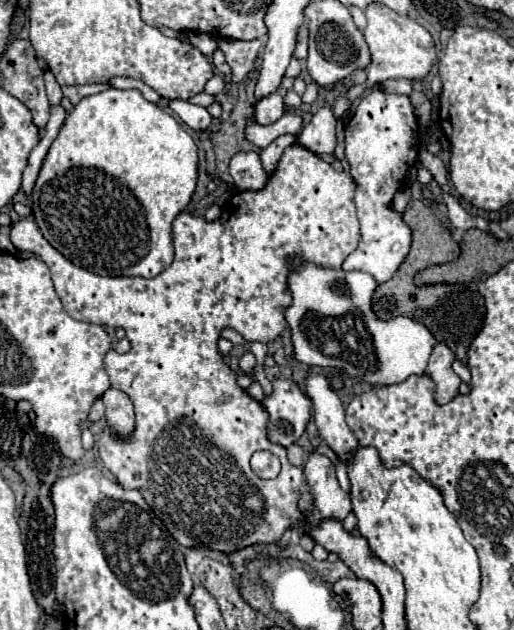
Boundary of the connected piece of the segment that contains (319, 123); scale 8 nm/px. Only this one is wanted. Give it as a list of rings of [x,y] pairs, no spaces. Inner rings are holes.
[[[324,106],[312,116],[310,124],[306,124],[300,134],[296,134],[296,142],[316,154],[334,154],[336,148],[334,128],[336,128],[336,118],[332,110]]]

